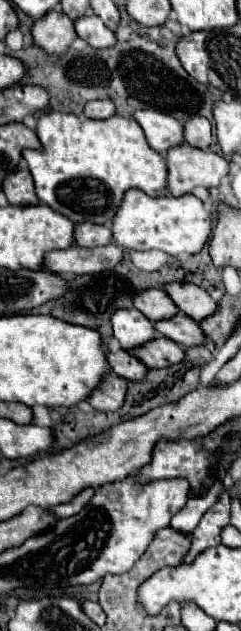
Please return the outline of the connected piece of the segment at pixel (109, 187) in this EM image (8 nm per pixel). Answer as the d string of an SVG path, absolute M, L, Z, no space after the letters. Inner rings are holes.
M50 111L50 113L40 113L36 123L36 135L42 143L42 149L22 151L22 157L28 161L28 169L34 179L36 195L42 203L72 219L72 223L90 221L110 227L112 217L122 203L122 195L130 187L142 189L152 197L166 195L166 175L168 175L166 161L160 153L152 151L152 147L146 143L142 127L132 117L126 119L114 115L100 121L100 119L76 117L72 113L62 113L62 111Z

